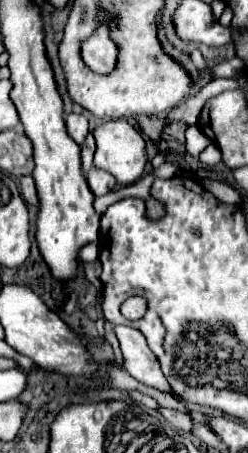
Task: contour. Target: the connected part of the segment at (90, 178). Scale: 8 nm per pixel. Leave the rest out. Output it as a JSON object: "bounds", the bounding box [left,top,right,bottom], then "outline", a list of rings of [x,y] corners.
{"bounds":[87,167,117,195],"outline":[[[91,167],[87,171],[87,183],[95,195],[105,195],[105,193],[113,191],[113,187],[117,187],[115,177],[99,167]]]}

